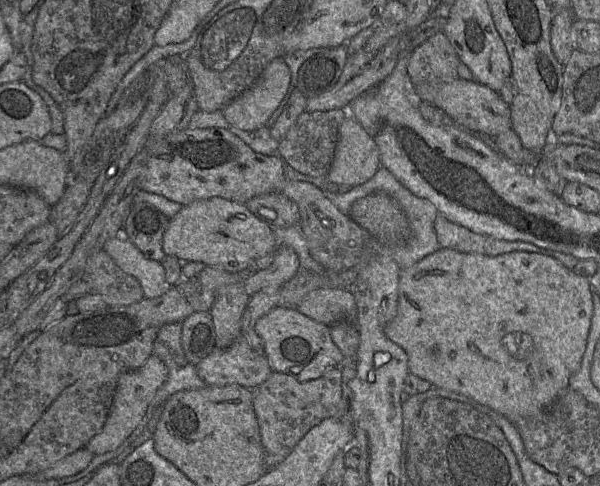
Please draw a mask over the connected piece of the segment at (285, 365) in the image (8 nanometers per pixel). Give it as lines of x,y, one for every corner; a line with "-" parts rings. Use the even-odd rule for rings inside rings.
277,306
256,322
256,331
264,343
264,353
273,372
292,376
300,382
317,379
334,367
341,367
344,355
334,343
330,327
299,312

